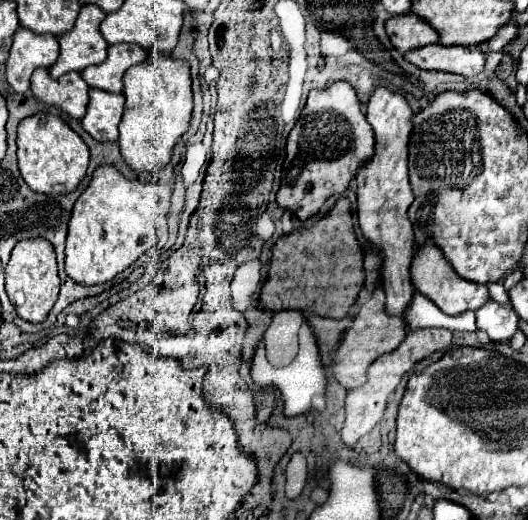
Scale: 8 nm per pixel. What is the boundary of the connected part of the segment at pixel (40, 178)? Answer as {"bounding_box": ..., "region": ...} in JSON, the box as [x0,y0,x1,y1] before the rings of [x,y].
{"bounding_box":[17,113,89,195],"region":[[[37,113],[33,117],[23,119],[23,123],[19,125],[17,159],[25,183],[35,193],[67,195],[81,185],[87,173],[89,149],[83,143],[83,139],[61,117],[49,113]]]}

